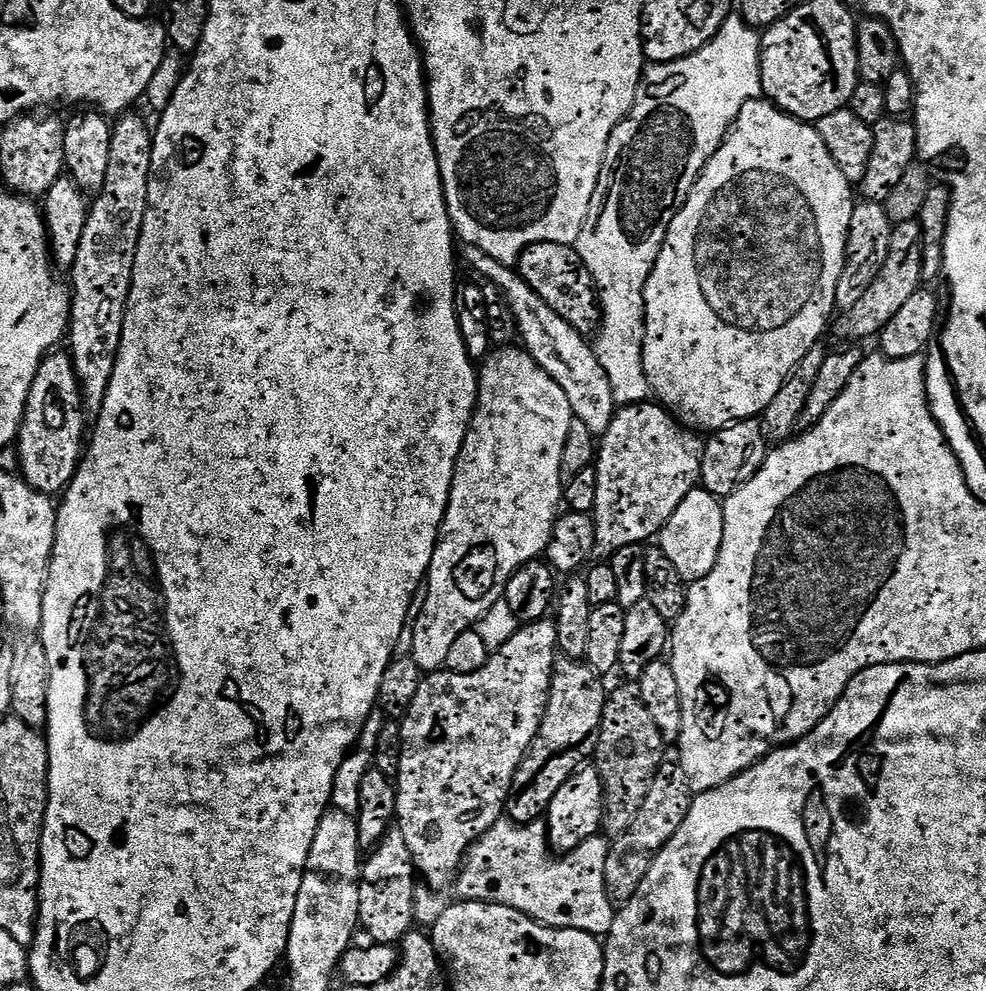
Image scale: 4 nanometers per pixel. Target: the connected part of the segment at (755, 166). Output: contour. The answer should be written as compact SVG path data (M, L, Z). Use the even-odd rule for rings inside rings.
M764 98L751 100L742 106L738 118L728 130L727 138L709 158L707 166L690 190L682 210L678 210L674 222L670 222L664 245L658 254L658 262L654 262L654 270L644 287L646 378L652 388L652 396L685 428L700 434L711 434L719 428L737 424L740 420L759 417L766 410L766 406L770 406L774 394L782 390L782 382L786 382L794 366L798 366L798 362L802 362L802 358L810 354L814 345L821 343L820 335L829 331L830 321L837 311L836 291L840 288L840 279L844 276L844 260L846 264L848 256L848 227L854 207L852 192L854 196L853 185L848 183L846 174L838 170L838 164L830 158L826 144L811 123L795 120L793 116L786 115L781 108Z

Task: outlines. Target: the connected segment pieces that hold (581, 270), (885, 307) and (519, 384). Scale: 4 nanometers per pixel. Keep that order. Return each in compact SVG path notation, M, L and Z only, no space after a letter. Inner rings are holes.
M538 242L531 244L520 254L518 261L520 276L554 310L554 314L562 314L578 334L585 338L591 337L600 330L600 297L596 294L596 284L592 280L590 270L570 244L555 244L554 242Z
M916 220L895 225L890 234L888 253L879 261L880 273L872 280L872 285L856 300L856 305L849 312L841 311L835 317L830 328L830 336L840 342L860 342L875 337L902 310L910 298L910 294L921 291L920 279L924 276L924 252L920 243L924 240L924 232Z
M497 347L478 368L476 408L456 459L440 541L436 544L422 592L424 605L420 613L418 608L410 624L410 658L424 674L441 671L446 653L458 634L475 629L476 623L503 597L505 586L521 566L543 557L562 512L562 446L566 446L566 434L574 419L570 402L562 386L534 362L530 353L523 347L515 347Z

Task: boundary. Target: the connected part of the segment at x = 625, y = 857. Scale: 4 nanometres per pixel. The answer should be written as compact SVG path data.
M665 762L657 768L650 782L650 790L646 794L646 802L642 802L642 810L634 818L634 822L621 836L611 841L606 858L606 894L613 905L622 906L642 886L642 878L650 870L654 858L678 834L678 826L686 822L686 814L690 810L693 798L690 782L686 782L686 770L678 762Z

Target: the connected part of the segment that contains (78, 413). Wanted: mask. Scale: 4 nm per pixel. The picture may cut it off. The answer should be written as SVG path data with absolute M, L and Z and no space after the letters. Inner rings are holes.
M53 351L40 363L38 374L30 386L26 410L20 423L19 436L26 436L26 460L40 460L50 470L58 460L48 456L82 456L82 449L86 444L86 413L80 383L71 355L67 351L60 351Z

